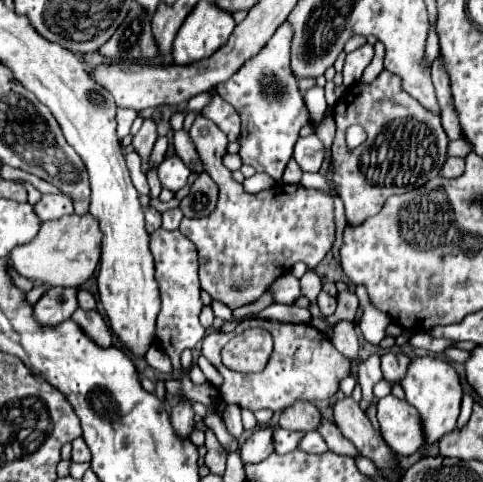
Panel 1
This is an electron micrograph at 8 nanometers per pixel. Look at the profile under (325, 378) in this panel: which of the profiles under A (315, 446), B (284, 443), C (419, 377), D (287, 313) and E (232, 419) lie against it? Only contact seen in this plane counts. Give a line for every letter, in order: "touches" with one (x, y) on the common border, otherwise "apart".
A: apart
B: apart
C: apart
D: touches (279, 321)
E: touches (234, 404)

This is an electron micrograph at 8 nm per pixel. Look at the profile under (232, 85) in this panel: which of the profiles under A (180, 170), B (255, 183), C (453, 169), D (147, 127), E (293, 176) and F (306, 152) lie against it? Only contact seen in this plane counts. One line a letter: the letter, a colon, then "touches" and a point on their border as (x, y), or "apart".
A: apart
B: touches (267, 174)
C: apart
D: apart
E: touches (284, 168)
F: touches (293, 147)

